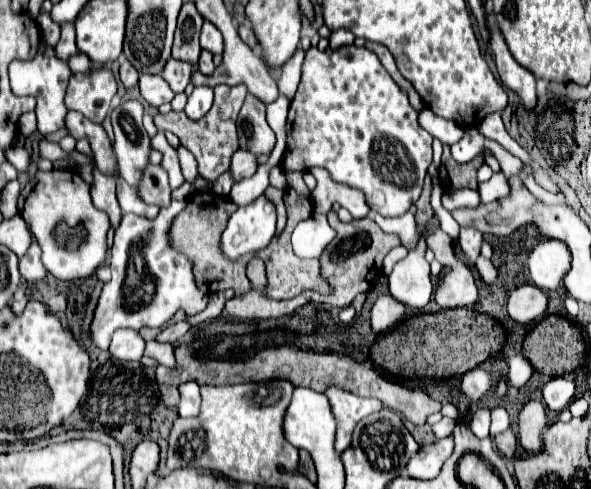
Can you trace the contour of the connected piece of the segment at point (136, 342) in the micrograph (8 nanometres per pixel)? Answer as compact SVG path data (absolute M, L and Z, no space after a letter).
M118 329L108 347L110 355L118 361L140 361L146 341L132 329Z

